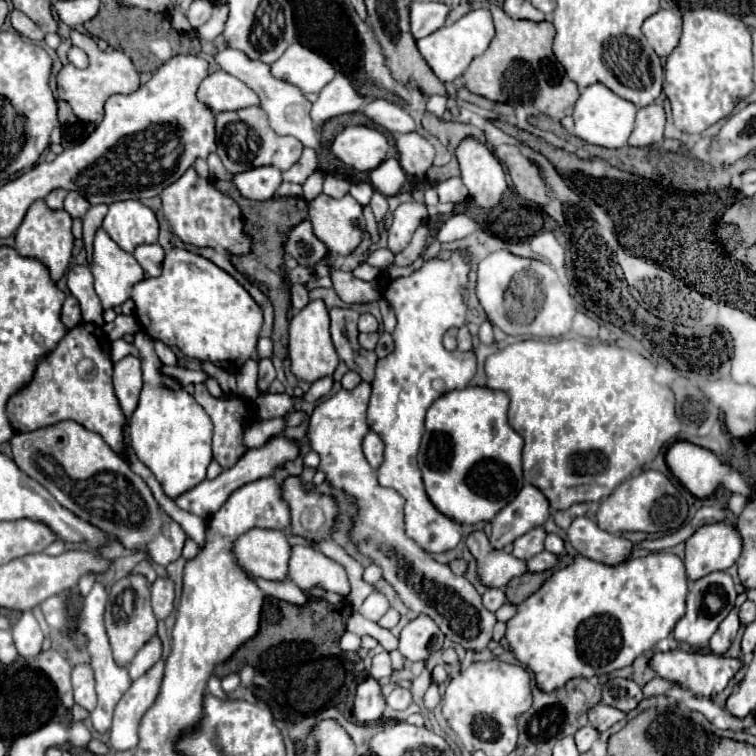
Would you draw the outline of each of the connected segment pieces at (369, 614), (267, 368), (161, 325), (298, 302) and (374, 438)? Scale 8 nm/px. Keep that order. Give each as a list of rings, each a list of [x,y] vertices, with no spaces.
[[[371,593],[365,601],[363,601],[363,605],[361,605],[361,615],[363,617],[367,617],[367,619],[371,619],[371,621],[379,621],[383,615],[385,615],[385,611],[389,609],[389,601],[385,599],[385,595],[383,593]]]
[[[265,357],[259,361],[259,391],[267,393],[271,381],[275,381],[275,367],[273,367],[273,357]]]
[[[173,249],[165,255],[161,277],[147,277],[133,287],[135,315],[141,329],[169,347],[179,347],[187,357],[211,361],[229,373],[237,373],[245,361],[257,359],[257,339],[263,311],[227,271],[203,255]]]
[[[293,285],[290,289],[291,301],[293,301],[292,312],[296,313],[299,309],[303,309],[307,303],[309,303],[309,295],[307,295],[307,289],[303,285]]]
[[[369,431],[369,433],[365,435],[365,439],[363,439],[363,453],[365,453],[367,461],[369,461],[373,467],[379,467],[379,465],[381,465],[381,461],[383,461],[383,449],[385,449],[385,445],[383,445],[381,437],[379,437],[377,433]]]

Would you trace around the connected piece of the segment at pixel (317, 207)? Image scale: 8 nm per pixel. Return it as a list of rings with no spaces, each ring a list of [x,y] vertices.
[[[319,193],[309,201],[309,219],[315,235],[339,255],[349,255],[363,239],[365,219],[361,205],[347,193],[341,199],[333,199]]]

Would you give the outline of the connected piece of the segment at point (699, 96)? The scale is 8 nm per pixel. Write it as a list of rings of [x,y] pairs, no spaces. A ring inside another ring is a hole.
[[[693,7],[683,13],[683,35],[677,49],[667,57],[665,95],[671,101],[673,121],[685,133],[701,133],[725,119],[735,105],[753,91],[753,39],[749,29],[736,16],[723,9]]]

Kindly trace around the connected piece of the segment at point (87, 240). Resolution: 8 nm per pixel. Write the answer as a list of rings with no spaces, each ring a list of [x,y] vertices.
[[[98,204],[91,206],[83,222],[83,242],[85,243],[85,250],[87,252],[87,264],[91,266],[93,256],[93,241],[96,231],[102,225],[102,221],[109,210],[109,206],[106,204]]]

